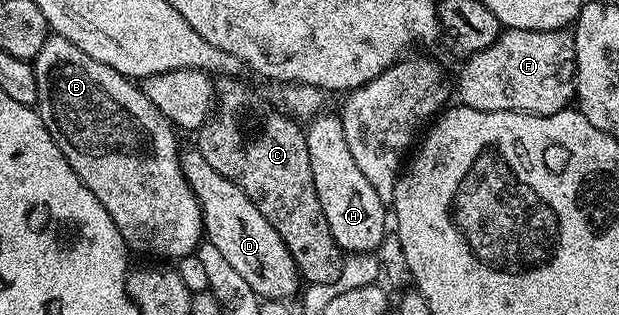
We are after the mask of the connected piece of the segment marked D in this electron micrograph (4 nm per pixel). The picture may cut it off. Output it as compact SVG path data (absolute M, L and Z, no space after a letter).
M189 147L189 150L186 148L182 152L181 166L201 208L201 223L207 240L247 279L259 298L292 298L292 293L296 294L302 284L301 275L297 272L295 259L291 259L291 251L287 251L279 231L267 223L259 207L255 207L255 203L247 199L244 191L231 183L231 179L219 175L219 171L215 171L215 167L211 167L211 163L207 163L207 159L203 159L195 147Z

